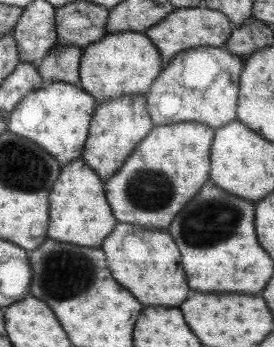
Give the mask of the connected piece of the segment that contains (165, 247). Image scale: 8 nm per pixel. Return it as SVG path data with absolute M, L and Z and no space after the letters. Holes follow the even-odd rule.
M116 222L113 230L103 239L100 249L107 258L107 266L111 270L113 280L117 284L121 284L125 290L129 290L135 296L135 300L139 300L141 304L145 304L145 306L149 306L149 304L151 306L179 306L187 298L187 284L185 284L183 270L179 266L179 252L167 232L157 232L155 228L131 226L131 224L123 222L117 224ZM129 234L141 238L149 246L149 260L145 260L143 264L129 262L125 258L125 254L121 252L121 240Z

